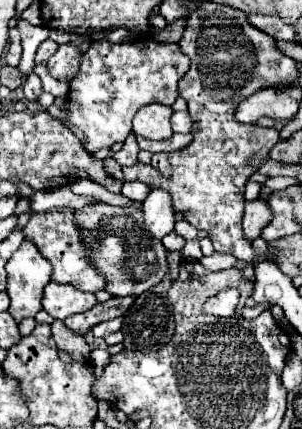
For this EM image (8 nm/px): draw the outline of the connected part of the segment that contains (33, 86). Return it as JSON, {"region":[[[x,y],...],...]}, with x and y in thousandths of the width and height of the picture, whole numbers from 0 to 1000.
{"region":[[[103,170],[103,175],[83,184],[83,193],[76,193],[76,217],[83,217],[83,231],[89,231],[89,235],[123,235],[123,231],[136,226],[142,203],[136,203],[136,189],[129,189],[129,179],[123,179],[116,170]]]}

